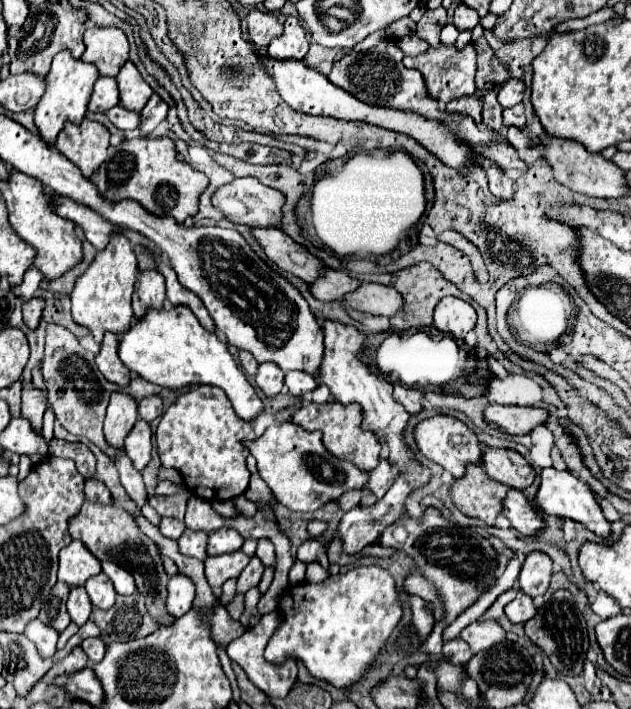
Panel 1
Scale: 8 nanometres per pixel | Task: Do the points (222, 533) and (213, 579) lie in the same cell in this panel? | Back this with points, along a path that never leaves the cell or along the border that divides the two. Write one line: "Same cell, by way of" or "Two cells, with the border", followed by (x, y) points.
Two cells, with the border (208, 557), (215, 557), (223, 554), (238, 552), (241, 549)

